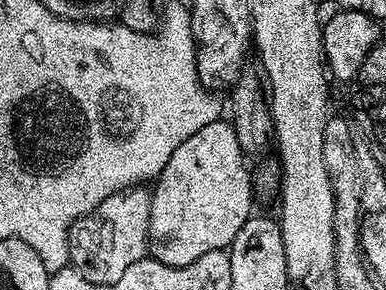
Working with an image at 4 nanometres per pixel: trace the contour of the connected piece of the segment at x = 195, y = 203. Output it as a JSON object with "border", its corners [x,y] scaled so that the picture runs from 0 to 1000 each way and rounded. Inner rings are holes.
{"border":[[[591,417],[549,421],[536,428],[536,441],[516,441],[505,469],[484,469],[484,483],[474,483],[474,497],[443,524],[443,552],[433,552],[422,593],[402,617],[386,676],[391,745],[383,886],[435,917],[482,917],[516,897],[516,883],[536,883],[536,869],[591,855],[619,786],[630,786],[630,772],[658,734],[655,617],[635,559],[640,534],[624,517],[609,441]]]}

